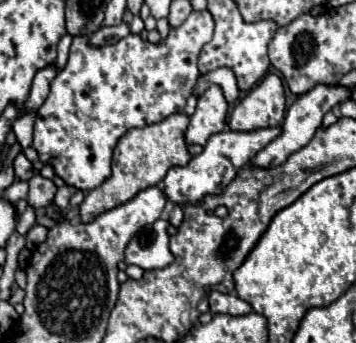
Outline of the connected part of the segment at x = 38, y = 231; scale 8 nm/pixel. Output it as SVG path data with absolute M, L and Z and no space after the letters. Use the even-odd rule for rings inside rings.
M34 225L26 235L26 247L34 251L36 245L41 244L47 238L48 229L42 225Z

